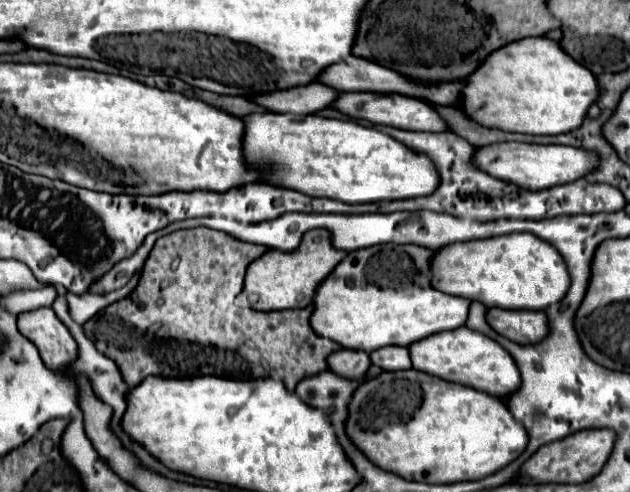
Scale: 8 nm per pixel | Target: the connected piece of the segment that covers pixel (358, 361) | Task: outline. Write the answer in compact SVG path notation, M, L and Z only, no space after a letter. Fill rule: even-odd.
M337 350L329 356L329 370L331 372L337 372L337 376L343 376L347 380L363 380L365 378L365 372L369 368L371 360L369 360L369 354L363 352L363 350Z

